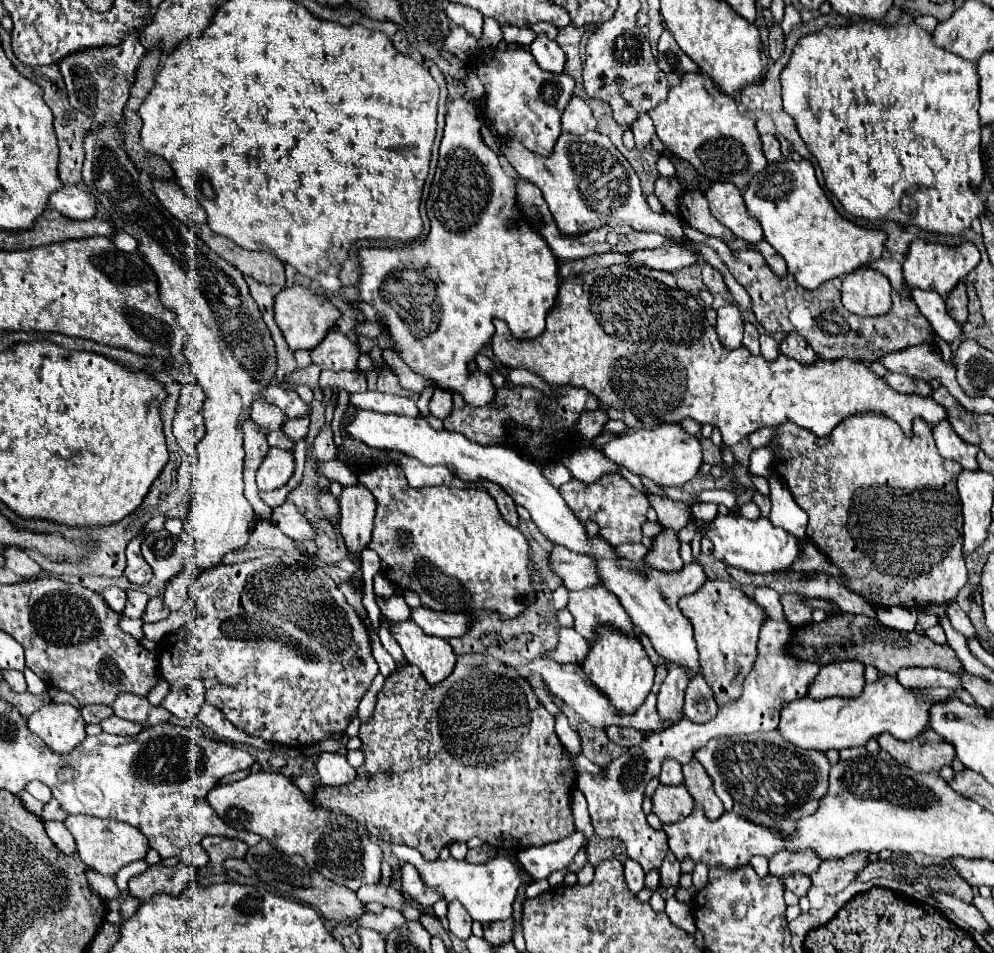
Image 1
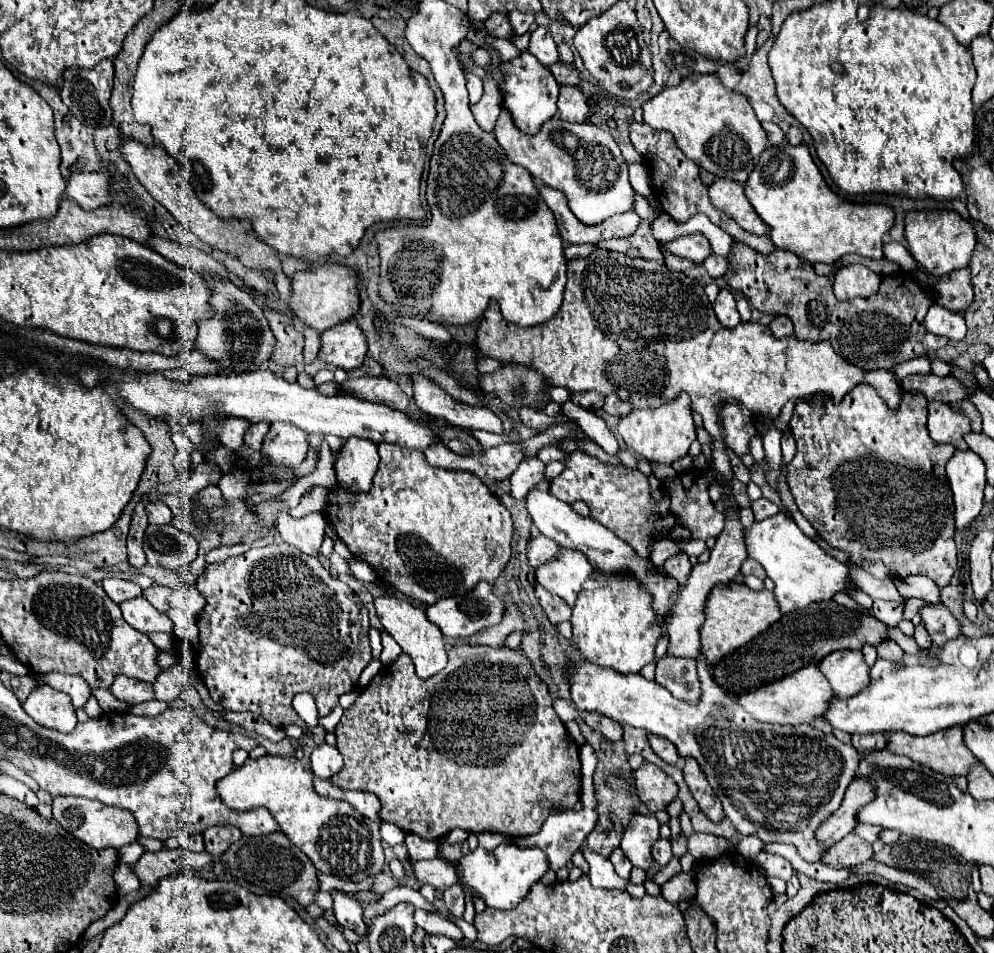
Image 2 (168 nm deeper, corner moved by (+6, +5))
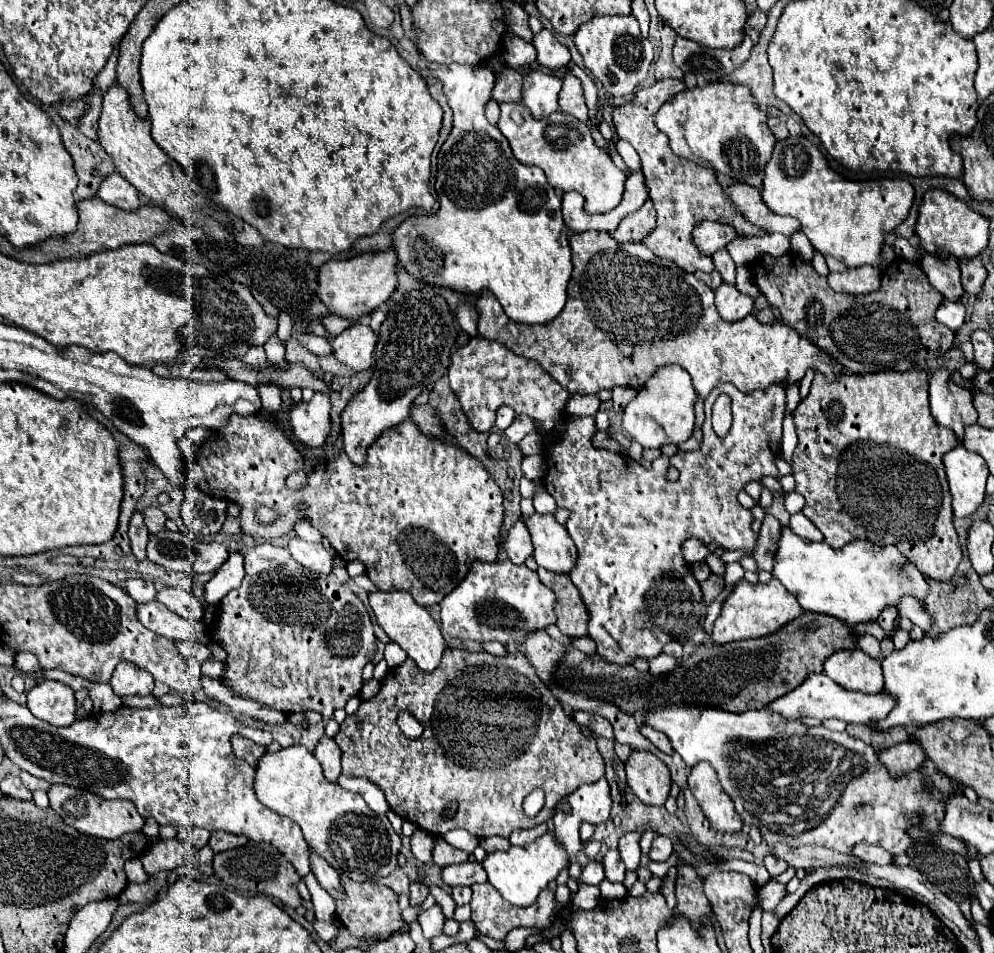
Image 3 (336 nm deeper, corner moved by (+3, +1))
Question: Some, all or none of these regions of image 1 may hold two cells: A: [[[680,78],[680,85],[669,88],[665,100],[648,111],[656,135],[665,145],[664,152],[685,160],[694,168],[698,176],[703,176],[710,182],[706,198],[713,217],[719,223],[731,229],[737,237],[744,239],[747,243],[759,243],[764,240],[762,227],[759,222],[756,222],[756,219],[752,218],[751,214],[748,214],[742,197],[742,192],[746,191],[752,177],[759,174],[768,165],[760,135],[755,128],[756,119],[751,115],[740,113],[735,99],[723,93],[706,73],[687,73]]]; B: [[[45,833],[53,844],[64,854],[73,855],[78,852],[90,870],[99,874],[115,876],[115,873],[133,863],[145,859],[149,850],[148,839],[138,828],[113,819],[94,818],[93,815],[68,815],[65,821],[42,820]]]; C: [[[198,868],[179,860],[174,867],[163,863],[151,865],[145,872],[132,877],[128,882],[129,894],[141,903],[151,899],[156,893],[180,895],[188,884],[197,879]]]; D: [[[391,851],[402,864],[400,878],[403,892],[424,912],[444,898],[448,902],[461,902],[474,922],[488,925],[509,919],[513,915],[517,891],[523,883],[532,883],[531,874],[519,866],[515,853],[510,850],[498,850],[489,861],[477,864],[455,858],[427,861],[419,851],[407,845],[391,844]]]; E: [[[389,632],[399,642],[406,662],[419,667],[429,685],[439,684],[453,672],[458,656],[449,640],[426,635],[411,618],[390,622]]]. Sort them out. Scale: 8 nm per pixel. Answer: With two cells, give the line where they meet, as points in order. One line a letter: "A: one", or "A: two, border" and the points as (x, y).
A: two, border (710, 183), (716, 180), (728, 181), (742, 191)
B: two, border (64, 822), (73, 838), (77, 851)
C: one
D: two, border (402, 864), (410, 862), (422, 880), (432, 889), (437, 890), (443, 897)
E: one

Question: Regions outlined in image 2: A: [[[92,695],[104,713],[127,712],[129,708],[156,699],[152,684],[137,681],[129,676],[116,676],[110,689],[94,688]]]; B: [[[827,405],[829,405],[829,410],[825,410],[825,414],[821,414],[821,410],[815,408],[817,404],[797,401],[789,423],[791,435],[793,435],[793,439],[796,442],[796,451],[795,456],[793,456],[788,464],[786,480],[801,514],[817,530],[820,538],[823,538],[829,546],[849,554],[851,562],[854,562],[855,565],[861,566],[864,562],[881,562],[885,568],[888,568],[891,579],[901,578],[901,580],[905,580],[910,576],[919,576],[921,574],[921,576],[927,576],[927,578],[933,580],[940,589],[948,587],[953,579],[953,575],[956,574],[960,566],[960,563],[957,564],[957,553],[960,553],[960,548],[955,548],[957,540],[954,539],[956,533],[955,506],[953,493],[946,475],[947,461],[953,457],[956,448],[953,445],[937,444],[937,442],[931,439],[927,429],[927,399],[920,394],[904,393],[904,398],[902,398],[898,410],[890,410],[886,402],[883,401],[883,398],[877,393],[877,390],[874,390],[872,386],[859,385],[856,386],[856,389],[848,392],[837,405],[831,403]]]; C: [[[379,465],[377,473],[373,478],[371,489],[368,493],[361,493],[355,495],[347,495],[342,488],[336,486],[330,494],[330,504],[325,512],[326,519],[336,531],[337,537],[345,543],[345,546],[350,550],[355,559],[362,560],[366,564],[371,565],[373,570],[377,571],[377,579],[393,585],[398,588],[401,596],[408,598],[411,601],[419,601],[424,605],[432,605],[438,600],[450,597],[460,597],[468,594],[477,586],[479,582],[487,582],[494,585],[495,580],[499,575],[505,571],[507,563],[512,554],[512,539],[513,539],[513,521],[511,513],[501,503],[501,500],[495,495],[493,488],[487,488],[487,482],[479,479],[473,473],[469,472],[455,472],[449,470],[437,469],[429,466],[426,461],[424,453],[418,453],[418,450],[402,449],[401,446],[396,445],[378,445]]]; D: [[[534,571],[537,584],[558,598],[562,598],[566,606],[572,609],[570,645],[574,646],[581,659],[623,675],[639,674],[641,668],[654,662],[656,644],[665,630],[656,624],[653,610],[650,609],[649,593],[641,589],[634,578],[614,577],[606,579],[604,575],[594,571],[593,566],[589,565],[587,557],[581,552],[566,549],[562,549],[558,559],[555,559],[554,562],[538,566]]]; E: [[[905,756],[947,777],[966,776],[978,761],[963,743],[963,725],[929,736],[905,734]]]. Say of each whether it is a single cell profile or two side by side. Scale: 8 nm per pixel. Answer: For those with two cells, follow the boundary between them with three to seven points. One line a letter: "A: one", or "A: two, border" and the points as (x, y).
A: two, border (110, 689), (109, 691), (117, 699), (131, 706)
B: one
C: one
D: two, border (594, 571), (593, 576), (583, 584), (572, 609)
E: one

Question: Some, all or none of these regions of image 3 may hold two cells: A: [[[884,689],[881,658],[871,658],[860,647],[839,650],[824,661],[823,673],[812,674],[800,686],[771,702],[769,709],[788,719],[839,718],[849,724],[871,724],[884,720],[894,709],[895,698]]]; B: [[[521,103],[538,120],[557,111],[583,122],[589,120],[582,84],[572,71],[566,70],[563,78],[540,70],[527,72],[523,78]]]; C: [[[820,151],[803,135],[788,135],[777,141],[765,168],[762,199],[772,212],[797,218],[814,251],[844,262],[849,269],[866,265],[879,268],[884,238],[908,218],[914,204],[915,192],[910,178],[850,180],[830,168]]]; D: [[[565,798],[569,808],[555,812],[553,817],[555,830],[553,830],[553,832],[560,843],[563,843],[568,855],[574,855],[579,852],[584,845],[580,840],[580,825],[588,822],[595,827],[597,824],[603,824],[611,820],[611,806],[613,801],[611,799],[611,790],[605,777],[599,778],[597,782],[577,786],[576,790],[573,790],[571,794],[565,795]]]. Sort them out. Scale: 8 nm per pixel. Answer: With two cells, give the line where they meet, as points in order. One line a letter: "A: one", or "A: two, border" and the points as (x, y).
A: two, border (823, 673), (846, 689), (864, 691), (866, 693), (882, 691)
B: two, border (562, 78), (558, 93), (559, 110)
C: one
D: one

